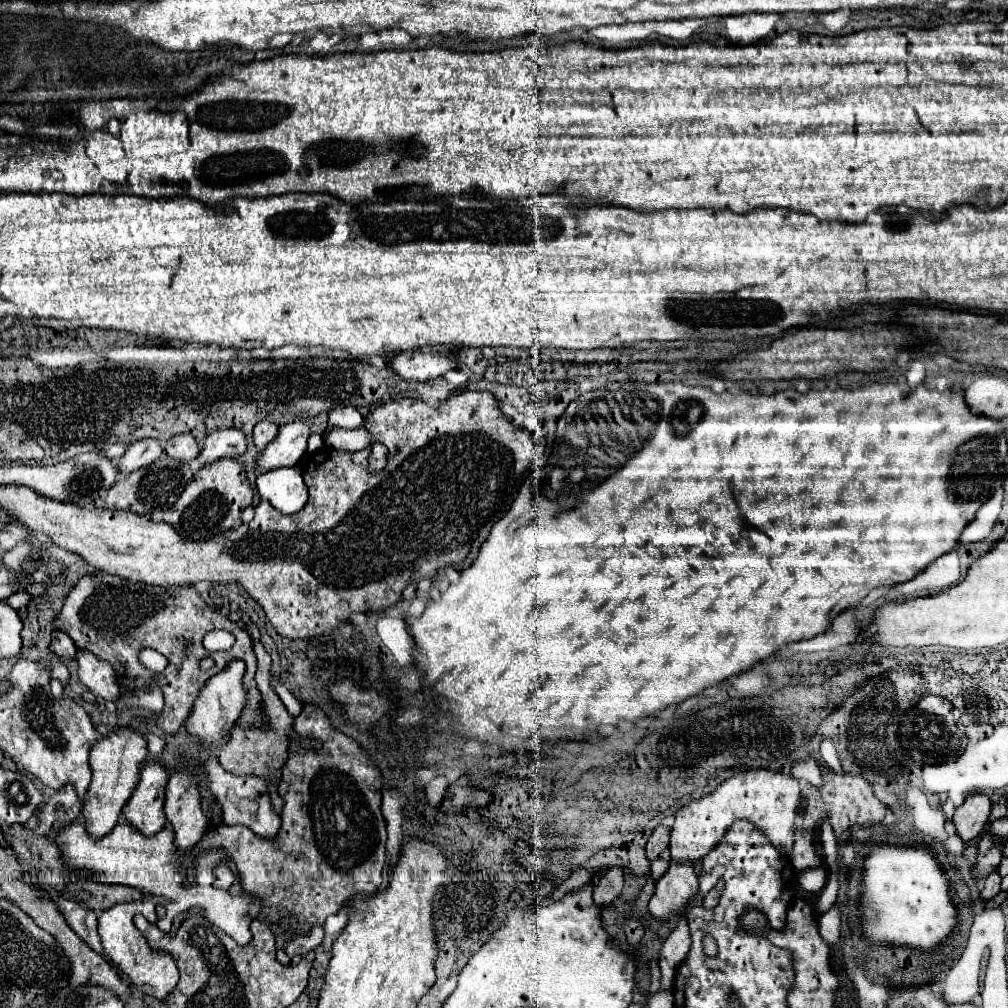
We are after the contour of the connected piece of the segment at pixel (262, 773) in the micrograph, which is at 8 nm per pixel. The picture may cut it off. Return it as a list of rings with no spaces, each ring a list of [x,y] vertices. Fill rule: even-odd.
[[[258,640],[252,642],[252,650],[258,658],[256,684],[258,684],[258,690],[262,694],[262,708],[264,708],[264,714],[268,718],[268,726],[264,726],[264,728],[234,726],[230,730],[230,740],[222,746],[222,750],[218,754],[218,760],[220,760],[220,766],[224,770],[228,770],[230,774],[236,774],[236,776],[256,774],[258,778],[264,778],[268,784],[268,782],[278,782],[282,778],[282,766],[288,758],[288,736],[286,736],[286,732],[292,726],[294,718],[290,716],[290,712],[286,710],[286,706],[278,698],[278,694],[270,686],[270,654],[264,650],[264,646]]]

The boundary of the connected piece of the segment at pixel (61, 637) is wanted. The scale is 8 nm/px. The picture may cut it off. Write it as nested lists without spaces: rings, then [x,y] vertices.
[[[54,630],[52,634],[52,642],[50,642],[50,650],[52,654],[56,654],[62,660],[72,660],[76,656],[76,646],[72,642],[72,638],[60,630]]]

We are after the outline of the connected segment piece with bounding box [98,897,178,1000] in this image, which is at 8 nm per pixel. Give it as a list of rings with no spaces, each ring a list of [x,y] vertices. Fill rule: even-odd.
[[[153,897],[143,902],[116,904],[108,910],[104,910],[102,916],[98,918],[98,934],[102,938],[104,952],[110,958],[112,966],[128,978],[128,982],[134,986],[134,990],[138,990],[142,994],[150,994],[158,1000],[166,1000],[168,994],[176,988],[178,968],[176,968],[176,962],[172,956],[156,954],[150,950],[146,938],[138,932],[132,918],[134,918],[135,913],[149,913],[150,909],[152,913],[156,913],[156,905],[166,905],[168,902],[169,900],[163,897]]]

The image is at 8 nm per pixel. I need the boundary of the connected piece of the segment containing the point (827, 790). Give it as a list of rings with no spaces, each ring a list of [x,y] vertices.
[[[828,772],[824,774],[824,788],[816,790],[810,784],[802,784],[802,796],[806,802],[804,808],[804,826],[808,830],[808,824],[818,824],[820,820],[828,820],[834,834],[840,836],[844,830],[860,826],[860,828],[868,828],[868,826],[876,826],[876,824],[884,824],[884,816],[888,812],[888,808],[874,796],[872,784],[868,780],[864,780],[862,776],[852,776],[852,774],[836,774],[836,772]]]

